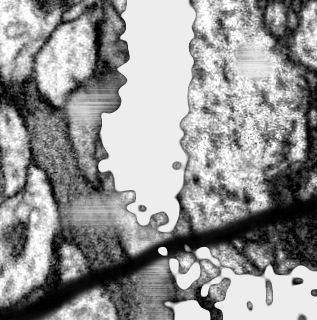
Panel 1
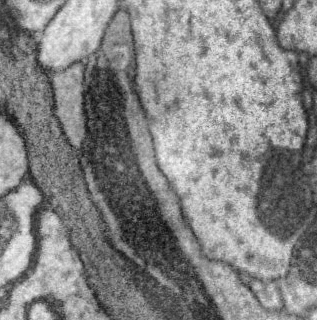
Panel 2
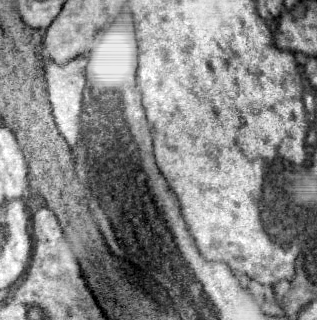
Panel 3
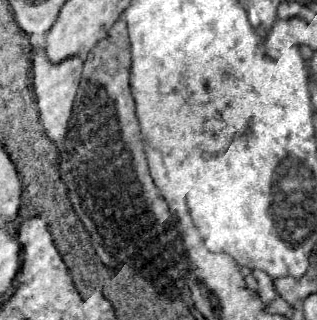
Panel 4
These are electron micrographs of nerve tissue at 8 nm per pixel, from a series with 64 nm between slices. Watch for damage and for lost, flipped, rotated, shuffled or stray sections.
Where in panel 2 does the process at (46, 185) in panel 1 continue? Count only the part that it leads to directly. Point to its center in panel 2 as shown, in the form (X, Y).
(2, 248)

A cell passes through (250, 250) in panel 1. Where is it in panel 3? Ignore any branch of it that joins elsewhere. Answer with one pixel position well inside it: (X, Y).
(262, 294)

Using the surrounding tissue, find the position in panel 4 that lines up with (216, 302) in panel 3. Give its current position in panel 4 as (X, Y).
(224, 294)

